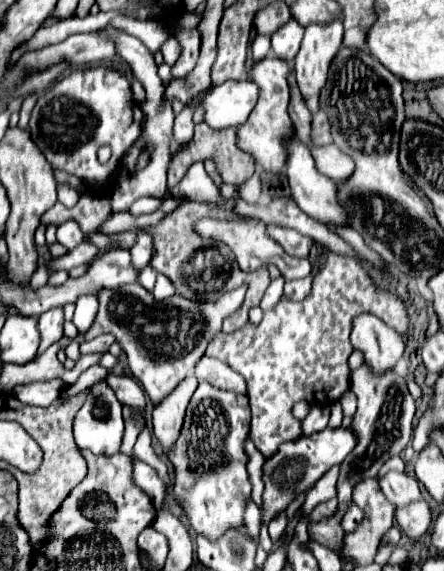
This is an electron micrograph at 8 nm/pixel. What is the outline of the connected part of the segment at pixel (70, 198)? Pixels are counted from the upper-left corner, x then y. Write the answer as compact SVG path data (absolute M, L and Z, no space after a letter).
M67 184L57 186L57 200L64 206L72 208L76 205L80 195Z

